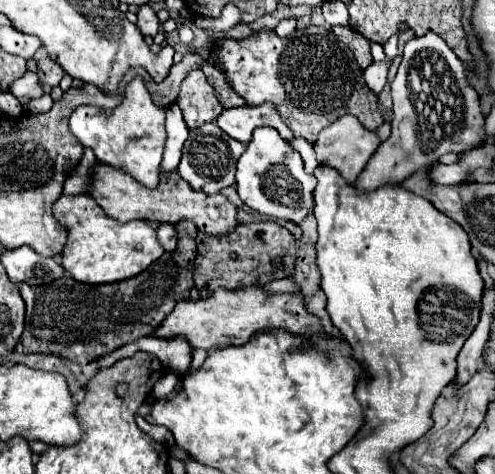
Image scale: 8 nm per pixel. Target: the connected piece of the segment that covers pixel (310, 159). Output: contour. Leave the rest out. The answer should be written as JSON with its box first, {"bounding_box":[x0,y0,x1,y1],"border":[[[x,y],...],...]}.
{"bounding_box":[290,138,318,174],"border":[[[294,138],[290,144],[292,144],[292,148],[294,148],[294,150],[298,150],[298,152],[300,152],[302,162],[304,162],[304,170],[306,170],[308,174],[312,174],[312,172],[316,170],[316,166],[318,166],[318,160],[316,160],[316,154],[314,154],[312,144],[310,144],[310,142],[306,142],[304,138]]]}

